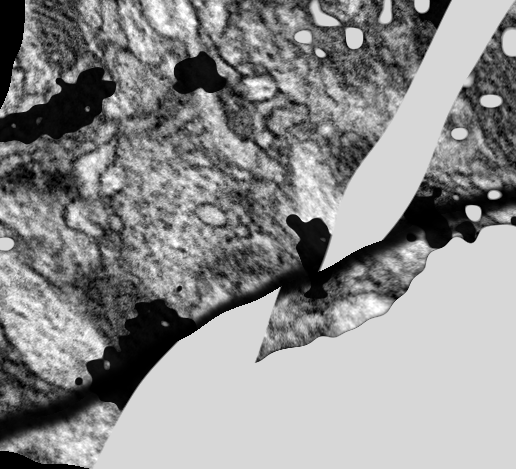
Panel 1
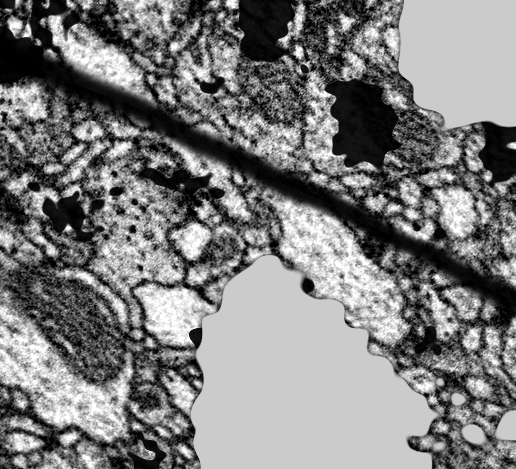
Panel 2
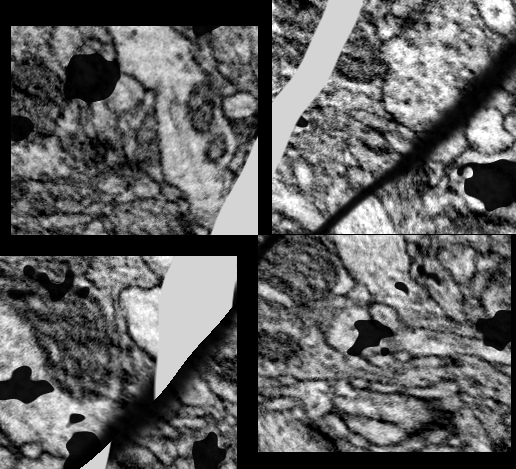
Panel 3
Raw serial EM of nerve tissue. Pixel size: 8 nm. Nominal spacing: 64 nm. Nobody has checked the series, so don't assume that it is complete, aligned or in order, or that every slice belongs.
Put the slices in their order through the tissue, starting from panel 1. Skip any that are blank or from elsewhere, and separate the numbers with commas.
1, 2, 3

